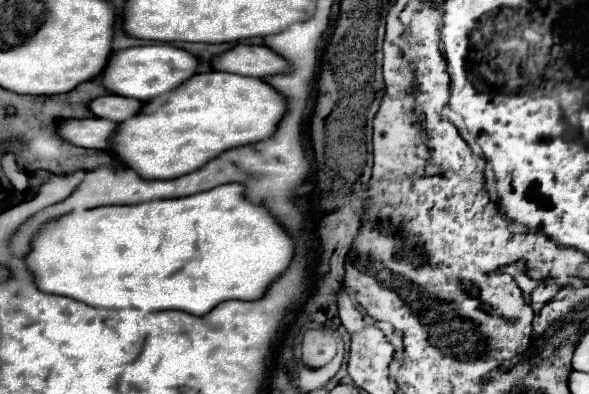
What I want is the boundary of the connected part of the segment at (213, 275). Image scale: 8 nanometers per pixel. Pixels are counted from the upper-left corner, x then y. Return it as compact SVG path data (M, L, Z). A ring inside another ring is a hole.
M230 183L230 185L220 185L210 191L190 195L190 197L148 201L148 203L138 203L138 205L106 205L106 207L96 207L96 209L76 209L58 219L50 219L32 237L30 253L26 255L26 267L32 273L36 287L40 291L80 299L82 303L88 303L92 307L106 307L106 309L132 307L132 309L140 309L144 313L178 309L178 311L186 311L190 315L206 315L212 307L216 307L222 301L260 299L260 295L264 295L264 287L268 287L268 283L272 283L272 279L276 279L276 275L280 275L288 267L292 257L294 257L294 241L284 231L284 227L280 227L280 223L276 223L276 219L272 219L272 215L268 215L266 207L248 203L248 199L244 199L244 185Z

